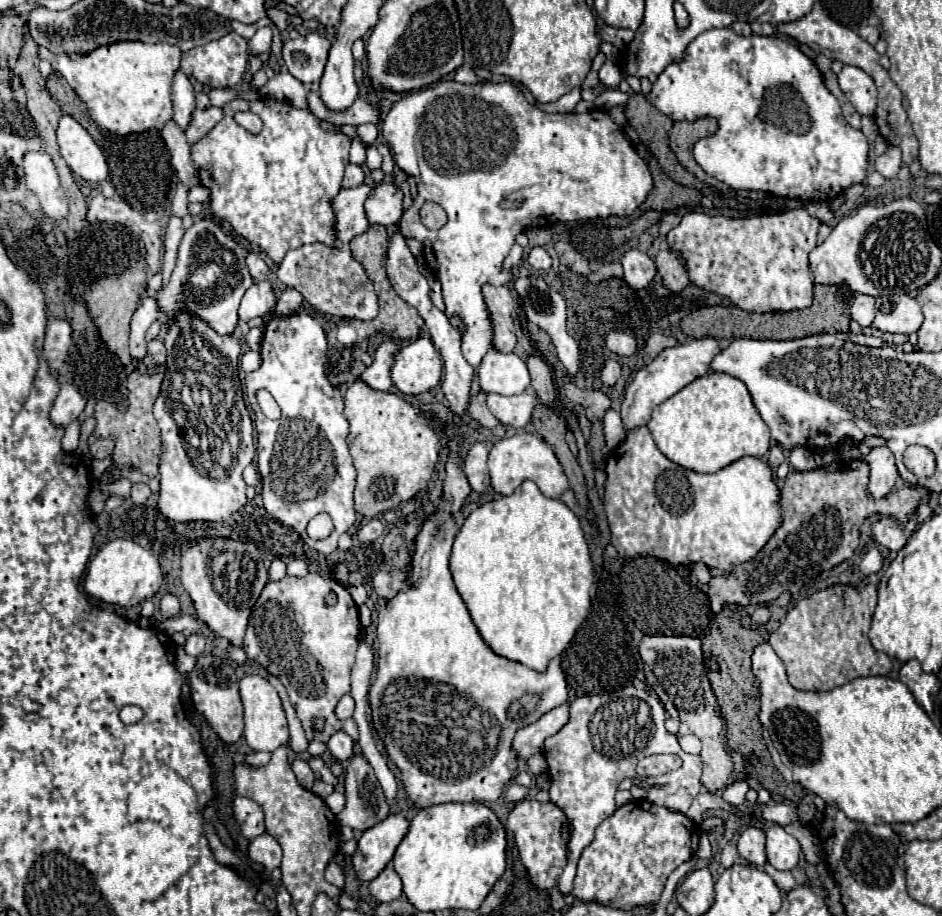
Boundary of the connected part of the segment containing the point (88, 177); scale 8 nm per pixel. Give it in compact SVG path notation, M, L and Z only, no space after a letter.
M63 115L57 127L57 141L65 163L85 181L99 183L107 179L107 161L93 137L69 115Z

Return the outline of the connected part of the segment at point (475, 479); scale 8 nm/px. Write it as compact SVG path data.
M475 443L475 445L467 451L467 455L465 455L463 469L465 469L465 475L467 475L467 479L469 479L471 489L477 491L477 493L487 491L487 487L489 487L487 455L489 455L489 449L487 449L487 445L483 445L483 443Z

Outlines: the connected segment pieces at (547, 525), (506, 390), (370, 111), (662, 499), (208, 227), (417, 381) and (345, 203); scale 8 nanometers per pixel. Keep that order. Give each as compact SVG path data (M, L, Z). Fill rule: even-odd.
M533 481L521 483L521 487L517 487L517 491L509 497L501 497L501 499L495 499L491 503L483 503L477 511L473 511L465 519L463 527L459 529L459 533L455 537L449 567L451 567L451 573L453 573L455 587L461 595L461 599L465 601L467 609L469 609L469 615L471 615L475 627L479 629L479 635L491 647L491 651L505 657L505 659L509 659L509 661L521 663L521 665L525 665L525 667L529 667L537 673L545 673L549 661L559 657L565 651L565 647L571 643L575 631L579 629L579 625L583 623L583 619L587 617L587 611L591 607L590 591L593 589L595 577L593 571L591 571L591 557L589 557L589 549L587 549L585 537L583 537L583 531L579 527L579 519L575 517L575 513L563 501L549 499L549 497L541 495L541 491L537 489L537 485Z
M489 349L483 357L479 371L479 385L485 393L519 395L529 387L529 371L525 361L515 353L499 353Z
M359 97L353 107L349 107L349 125L363 125L363 123L373 123L377 125L381 121L381 111L377 105L369 103L367 99Z
M635 427L627 433L625 441L611 453L609 461L607 461L607 483L605 483L605 497L603 497L603 505L605 505L605 513L607 513L607 521L609 521L609 529L611 529L611 545L617 549L619 557L623 559L631 559L631 557L637 557L637 555L651 555L651 557L657 557L657 559L665 559L667 563L671 565L691 565L691 563L705 563L707 567L711 569L721 569L721 571L731 571L735 565L741 565L749 559L753 559L753 555L757 555L757 551L761 551L761 547L771 539L771 535L777 531L777 527L781 525L781 505L779 505L779 499L781 499L781 491L775 483L775 477L773 477L773 471L771 467L761 461L759 457L741 457L739 461L727 465L725 469L717 471L717 473L697 473L697 471L691 471L691 469L683 469L679 467L677 463L669 461L657 447L655 447L655 441L649 433L647 427ZM627 491L635 491L637 497L641 499L641 503L637 503L641 509L645 509L645 513L641 509L629 509L627 503L623 501Z
M205 217L193 223L193 227L185 231L179 245L177 267L169 283L155 295L159 311L169 323L175 321L179 313L189 313L205 321L219 335L233 335L239 319L239 301L253 283L245 265L245 253L245 247L227 235L219 221Z
M419 337L415 343L405 345L395 355L395 363L391 369L391 377L393 377L395 387L405 395L419 395L419 393L431 391L433 387L439 385L441 375L443 375L443 359L441 359L441 353L435 349L435 345L429 337Z
M363 183L353 189L341 189L337 199L333 199L337 215L337 243L349 245L349 241L369 229L369 219L365 213L365 201L373 195L375 185Z

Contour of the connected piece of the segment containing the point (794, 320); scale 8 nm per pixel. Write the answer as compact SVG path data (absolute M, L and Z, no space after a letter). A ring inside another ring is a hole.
M815 285L815 299L813 305L801 311L787 311L787 313L747 313L739 307L703 307L693 311L681 321L681 331L687 337L717 337L717 339L799 339L819 333L849 333L849 305L851 305L851 291L839 285Z

